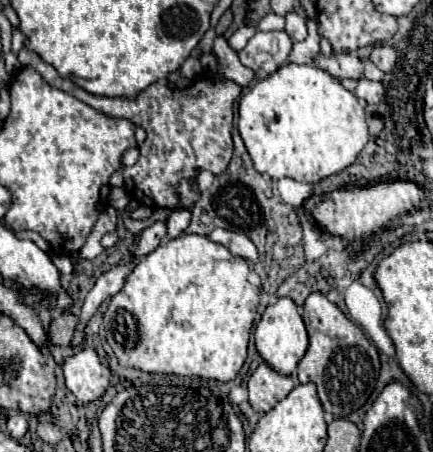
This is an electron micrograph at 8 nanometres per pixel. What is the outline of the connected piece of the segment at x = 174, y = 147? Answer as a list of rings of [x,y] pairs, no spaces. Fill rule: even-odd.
[[[26,47],[18,53],[18,61],[24,67],[38,71],[46,83],[74,95],[90,107],[110,117],[122,117],[138,127],[144,127],[148,137],[140,147],[140,159],[136,165],[124,167],[122,173],[126,181],[124,189],[128,191],[130,199],[136,199],[140,205],[176,207],[180,203],[182,207],[192,209],[200,193],[196,185],[198,169],[208,169],[216,175],[226,171],[226,165],[232,157],[232,105],[242,93],[240,86],[231,86],[229,89],[229,81],[217,81],[201,75],[185,89],[160,87],[160,83],[154,83],[134,99],[100,97],[74,85],[68,77],[58,75],[52,65],[44,63],[38,53]]]

